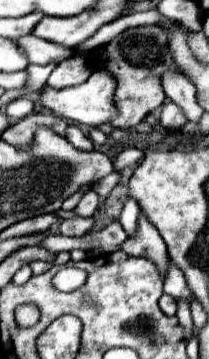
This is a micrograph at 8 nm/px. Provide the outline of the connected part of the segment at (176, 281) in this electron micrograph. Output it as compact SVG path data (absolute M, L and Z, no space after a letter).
M169 266L169 274L167 276L169 278L165 282L165 294L171 294L173 298L187 298L187 302L193 302L193 296L187 290L187 282L185 282L185 276L181 274L181 270Z

